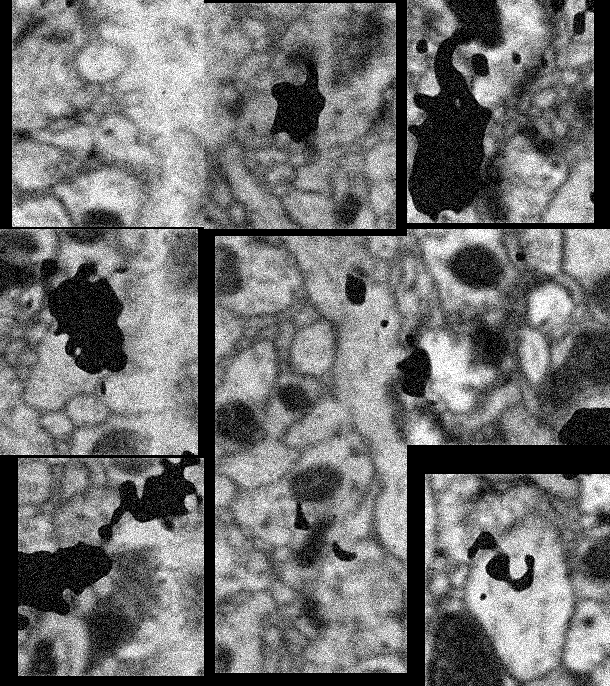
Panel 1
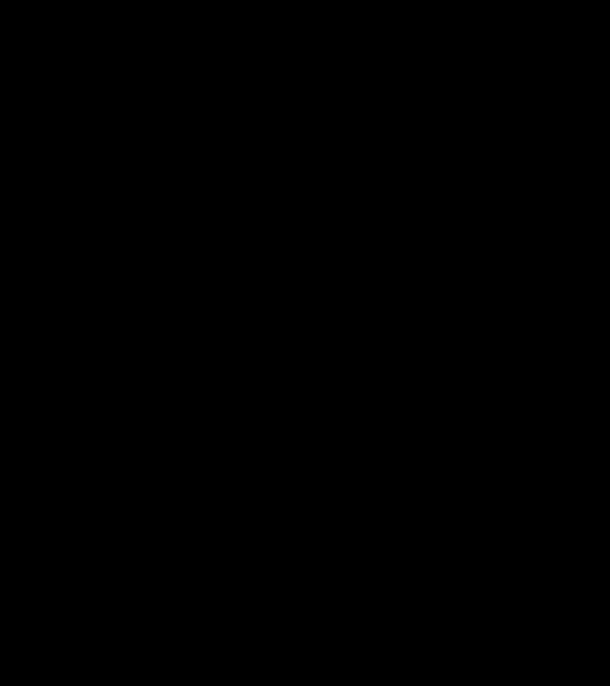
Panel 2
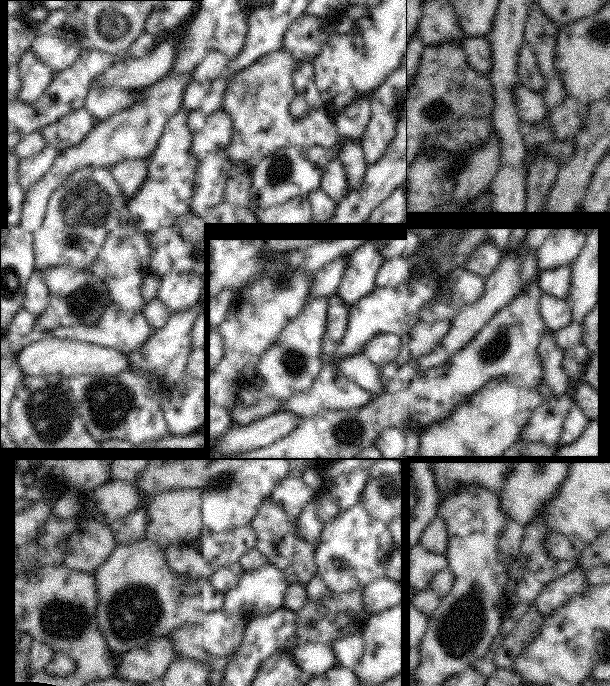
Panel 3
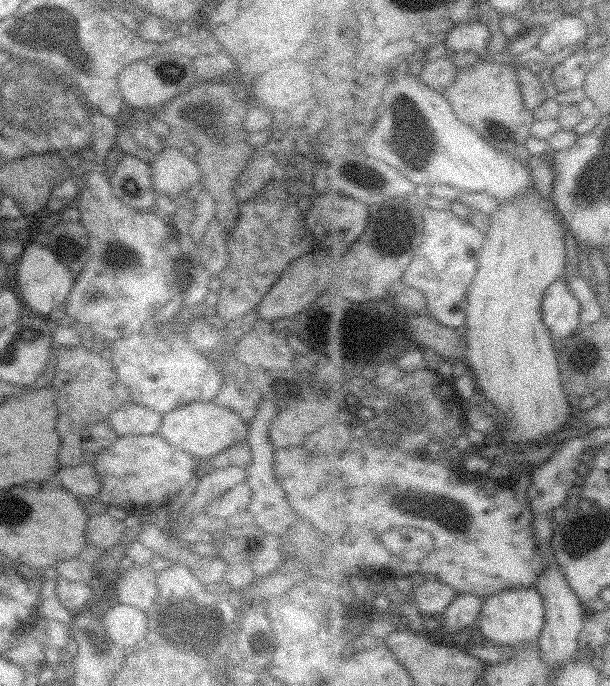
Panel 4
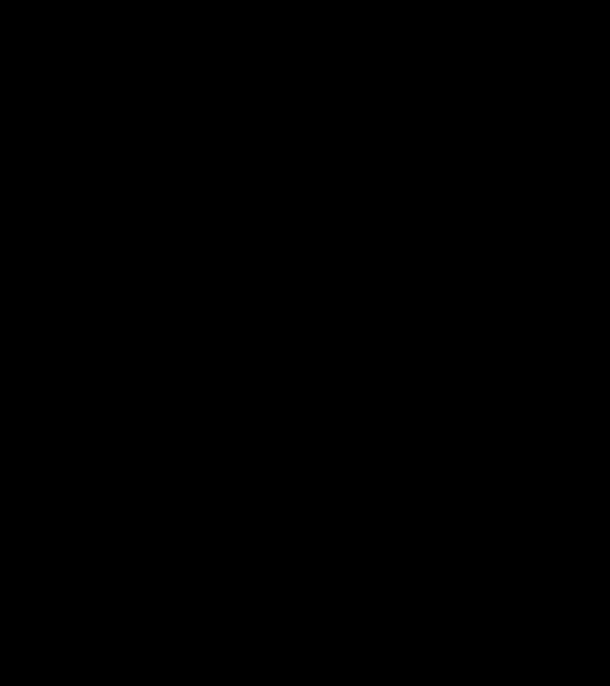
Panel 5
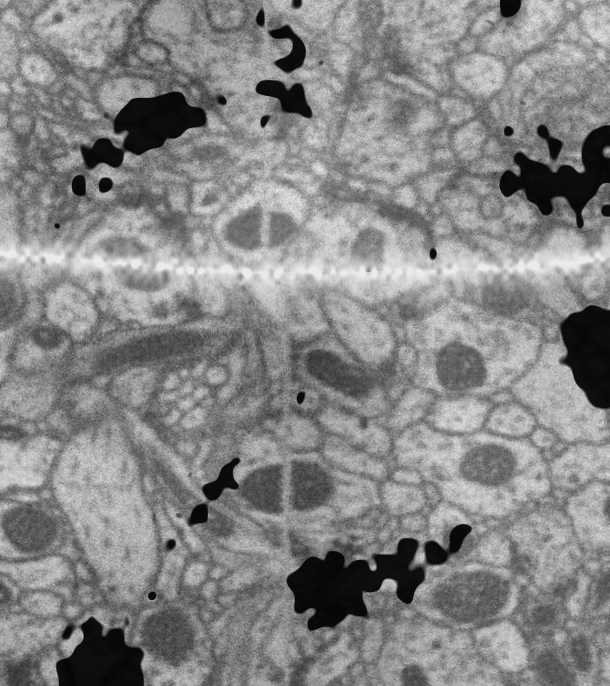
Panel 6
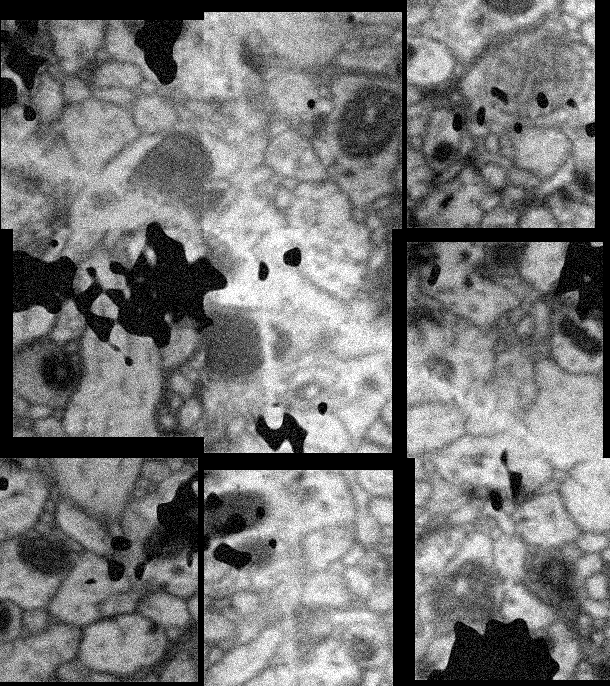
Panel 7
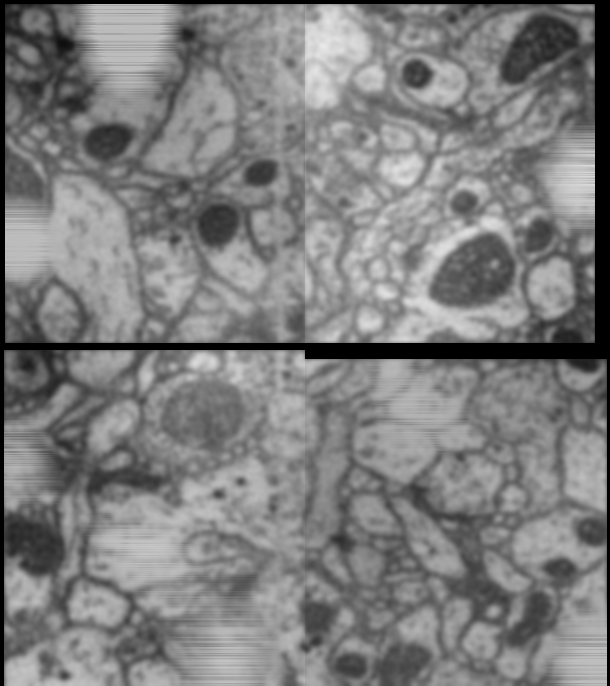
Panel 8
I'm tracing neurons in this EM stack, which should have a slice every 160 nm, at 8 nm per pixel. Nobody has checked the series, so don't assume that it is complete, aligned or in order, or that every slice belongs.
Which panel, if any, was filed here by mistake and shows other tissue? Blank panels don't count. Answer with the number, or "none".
3

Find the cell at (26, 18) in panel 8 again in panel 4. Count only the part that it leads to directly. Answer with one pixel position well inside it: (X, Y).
(566, 32)

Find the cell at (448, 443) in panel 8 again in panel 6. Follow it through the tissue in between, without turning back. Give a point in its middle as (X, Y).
(509, 419)

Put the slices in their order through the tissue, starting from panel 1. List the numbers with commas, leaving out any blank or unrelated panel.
1, 6, 7, 4, 8

